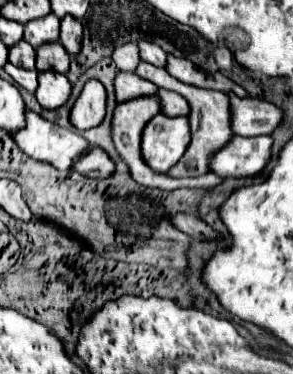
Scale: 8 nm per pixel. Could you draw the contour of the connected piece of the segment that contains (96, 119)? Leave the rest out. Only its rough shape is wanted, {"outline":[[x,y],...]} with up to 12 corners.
{"outline":[[88,80],[70,112],[78,130],[100,126],[106,88]]}

